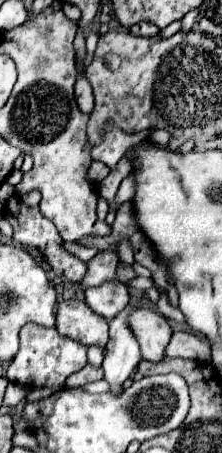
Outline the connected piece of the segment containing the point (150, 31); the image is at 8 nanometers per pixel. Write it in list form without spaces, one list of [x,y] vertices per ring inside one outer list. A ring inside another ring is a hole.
[[[147,21],[137,23],[137,25],[133,27],[133,35],[141,35],[141,37],[153,37],[153,35],[157,35],[157,33],[159,33],[159,27],[155,27],[153,23],[147,23]]]

